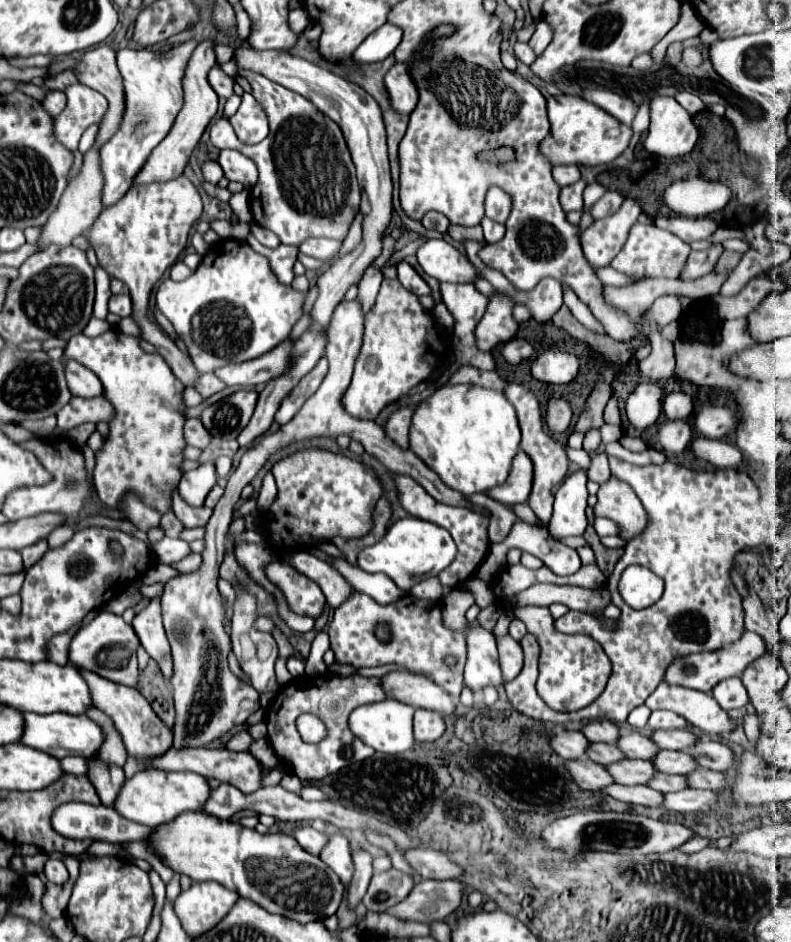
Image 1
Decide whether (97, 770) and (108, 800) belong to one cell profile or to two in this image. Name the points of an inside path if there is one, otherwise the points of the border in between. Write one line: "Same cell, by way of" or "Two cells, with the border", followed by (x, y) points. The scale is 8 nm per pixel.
Same cell, by way of (106, 785)

